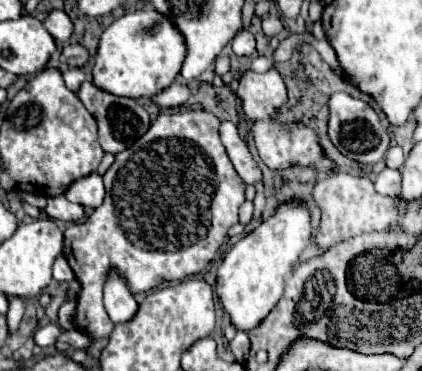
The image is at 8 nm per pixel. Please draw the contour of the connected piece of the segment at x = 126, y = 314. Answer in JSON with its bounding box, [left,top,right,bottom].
[103,270,139,324]

